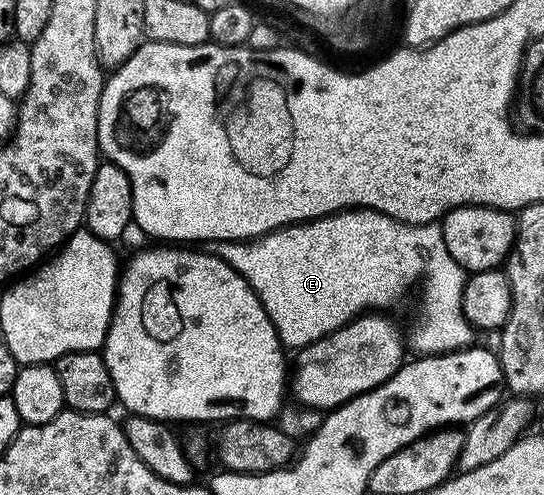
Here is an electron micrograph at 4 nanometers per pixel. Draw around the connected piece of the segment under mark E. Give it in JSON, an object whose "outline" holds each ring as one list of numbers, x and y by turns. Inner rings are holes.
{"outline":[[347,209,338,211,335,215,325,215,319,219,312,219,309,223,291,223,288,227,279,227,277,231,269,231,266,235,260,235,256,239,245,241,218,241,213,244,213,254,223,259,228,266,236,269,244,281,256,293,256,297,264,305,272,325,276,329,278,339,282,342,283,348,301,349,309,347,312,341,320,341,332,332,337,331,345,325,357,319,363,313,373,312,375,309,390,309,397,301,398,295,402,295,414,282,419,279,422,282,422,308,418,311,418,320,414,323,414,328,410,331,410,347,419,356,423,355,446,355,449,351,463,351,465,347,471,346,475,342,476,328,464,317,462,312,462,293,466,284,468,273,448,253,448,245,444,245,444,233,437,222,433,223,401,223,392,217,388,217,383,211,371,211,369,209]]}

